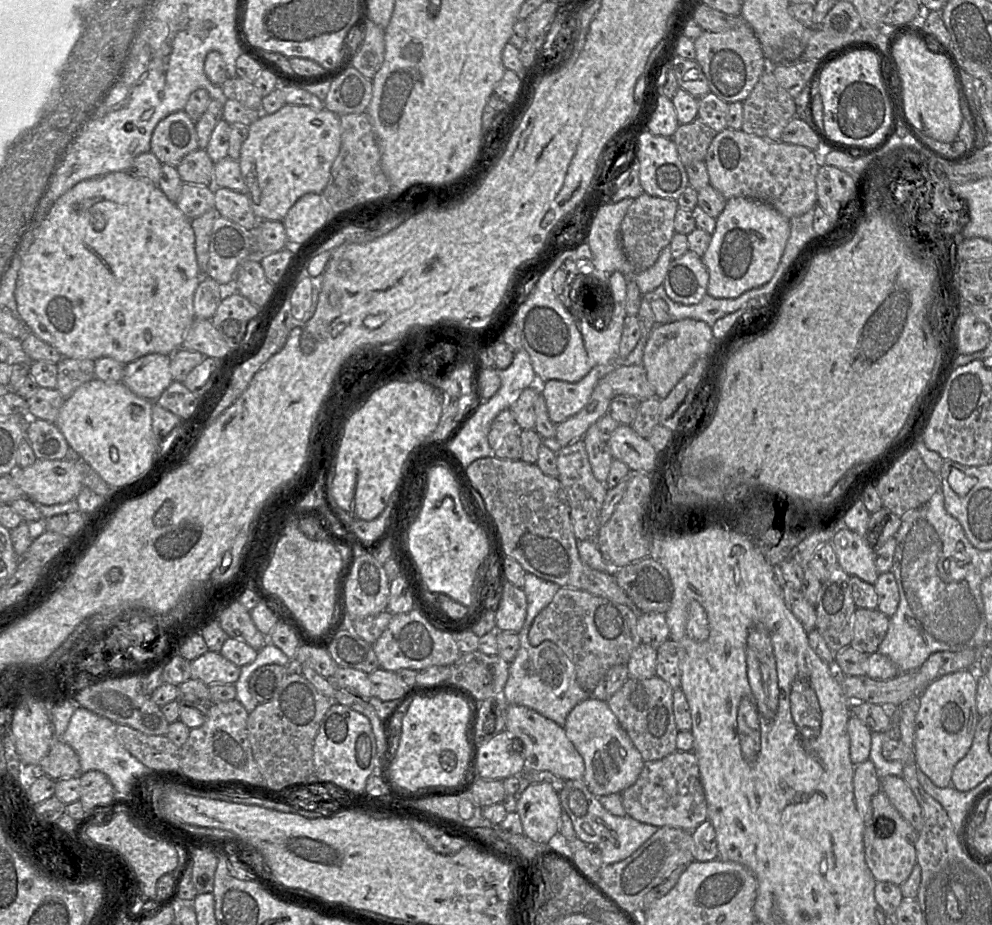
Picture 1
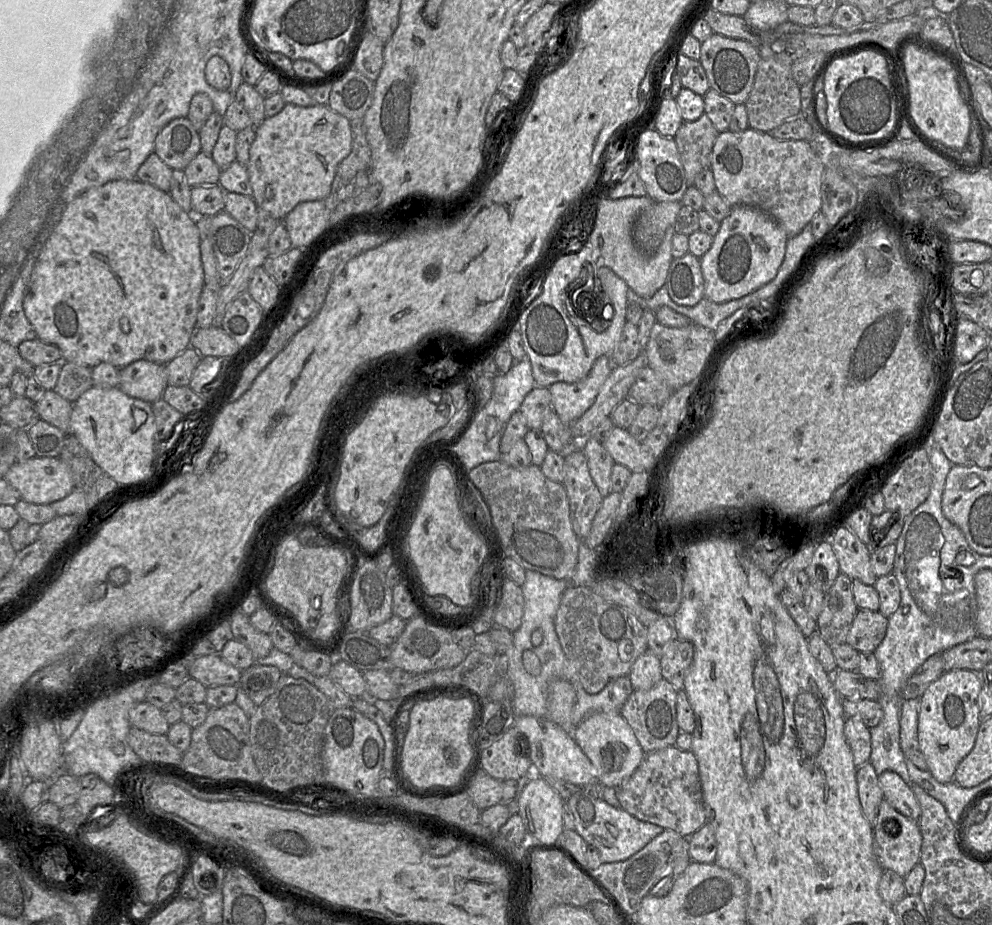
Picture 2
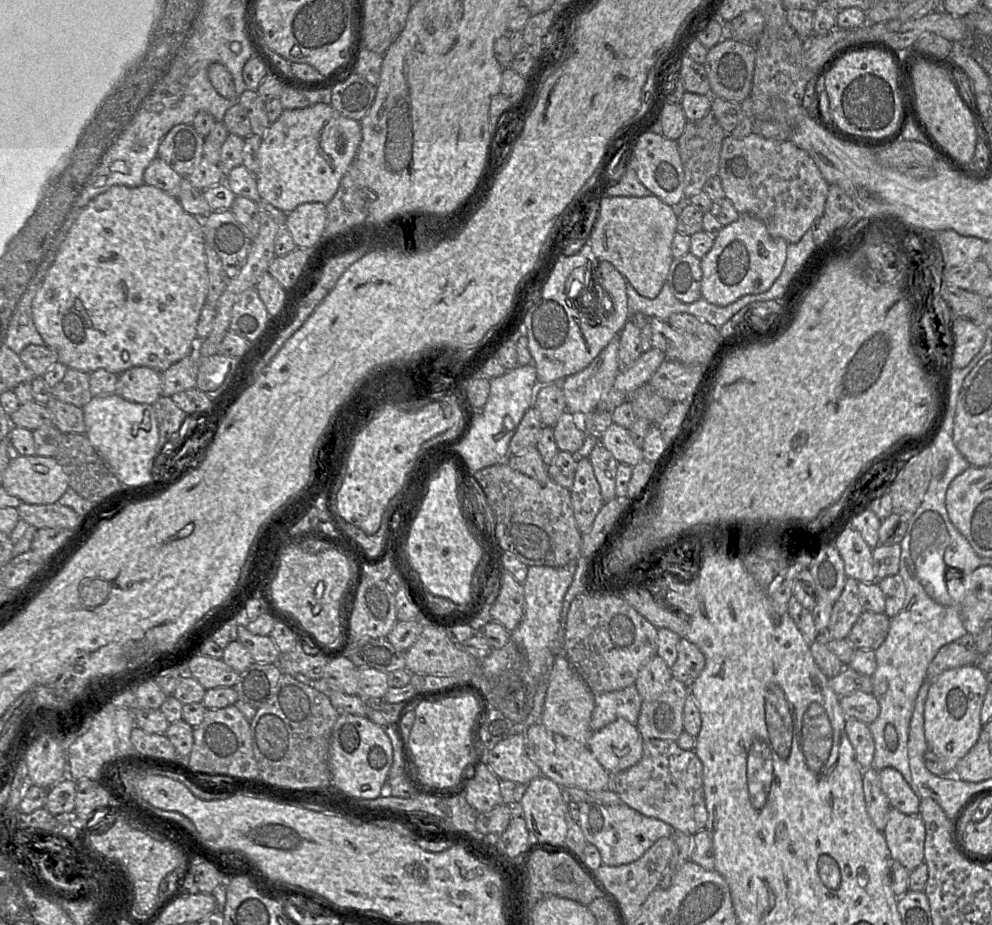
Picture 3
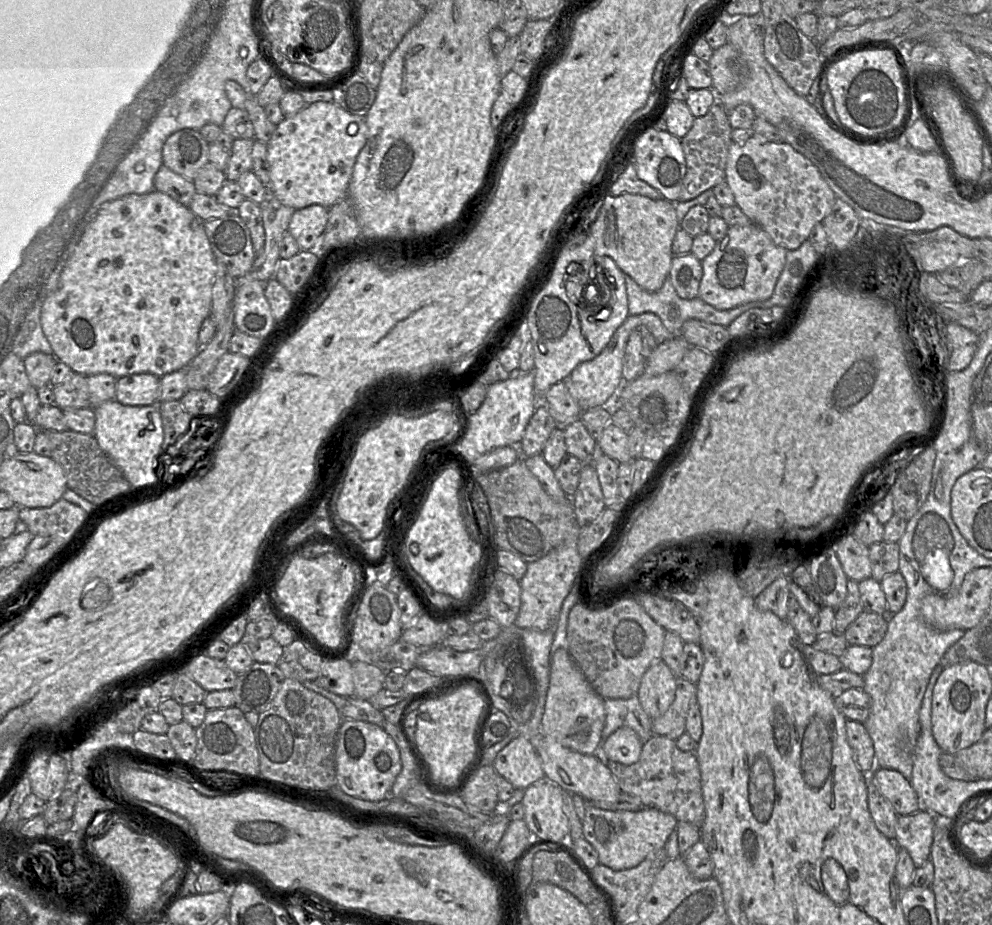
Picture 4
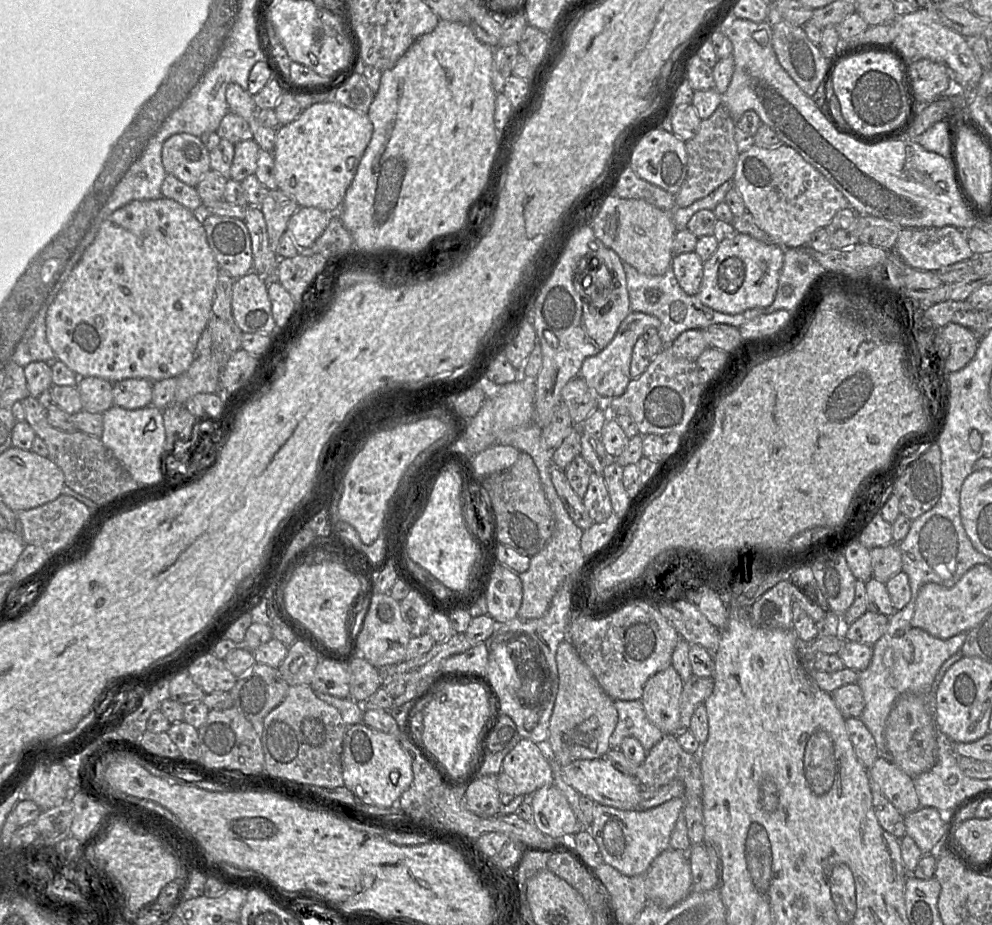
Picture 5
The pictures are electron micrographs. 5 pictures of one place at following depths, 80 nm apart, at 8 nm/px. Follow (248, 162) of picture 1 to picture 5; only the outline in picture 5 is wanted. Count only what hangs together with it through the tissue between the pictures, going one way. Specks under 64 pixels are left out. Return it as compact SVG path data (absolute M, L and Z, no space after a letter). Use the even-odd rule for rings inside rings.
M334 100L315 103L304 109L296 120L277 128L272 152L277 189L293 197L300 207L316 207L329 214L336 213L372 132L373 125L367 114Z

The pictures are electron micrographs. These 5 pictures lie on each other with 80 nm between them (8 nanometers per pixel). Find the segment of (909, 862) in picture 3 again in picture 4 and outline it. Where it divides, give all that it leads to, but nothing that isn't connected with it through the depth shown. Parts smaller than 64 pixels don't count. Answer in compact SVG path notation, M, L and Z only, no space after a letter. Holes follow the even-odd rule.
M925 809L898 816L893 842L907 850L916 868L930 858L935 817Z

